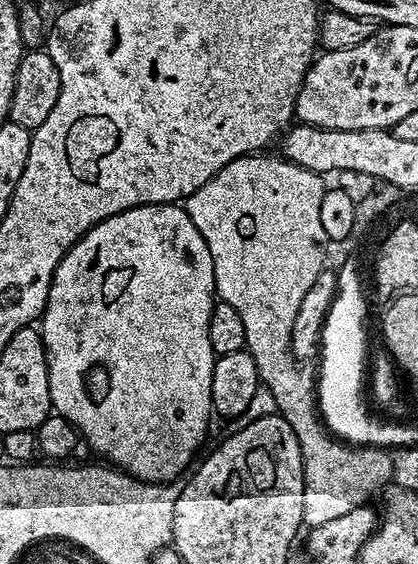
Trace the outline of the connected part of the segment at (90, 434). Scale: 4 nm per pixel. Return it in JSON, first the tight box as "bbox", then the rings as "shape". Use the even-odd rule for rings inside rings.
{"bbox":[39,203,215,483],"shape":[[[145,203],[142,207],[132,207],[123,213],[96,223],[78,243],[66,253],[63,261],[53,274],[49,286],[49,296],[45,313],[39,320],[41,340],[47,357],[47,373],[53,411],[69,422],[78,436],[97,455],[102,455],[106,464],[125,472],[143,483],[171,483],[177,474],[194,462],[193,454],[201,447],[205,439],[205,430],[209,427],[209,415],[214,414],[211,397],[211,373],[214,354],[211,340],[207,337],[207,321],[211,321],[211,309],[215,302],[215,265],[211,261],[211,249],[203,241],[203,233],[195,229],[191,217],[184,206],[177,203]]]}

